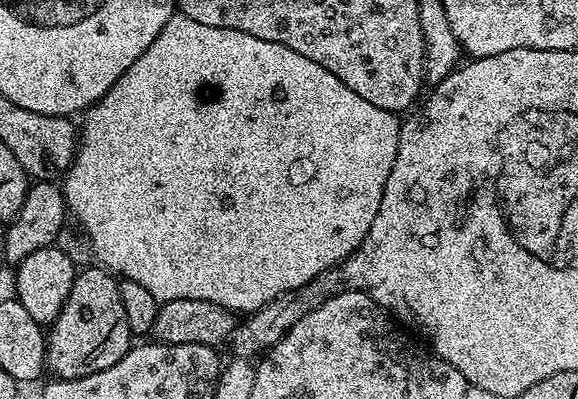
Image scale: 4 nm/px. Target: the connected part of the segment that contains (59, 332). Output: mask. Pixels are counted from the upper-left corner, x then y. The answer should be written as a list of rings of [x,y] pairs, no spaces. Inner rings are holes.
[[[102,266],[87,267],[76,274],[73,289],[55,322],[50,324],[47,341],[48,372],[57,379],[89,377],[89,373],[101,373],[109,365],[117,365],[121,357],[131,350],[133,336],[125,317],[125,305],[121,305],[119,279]]]

